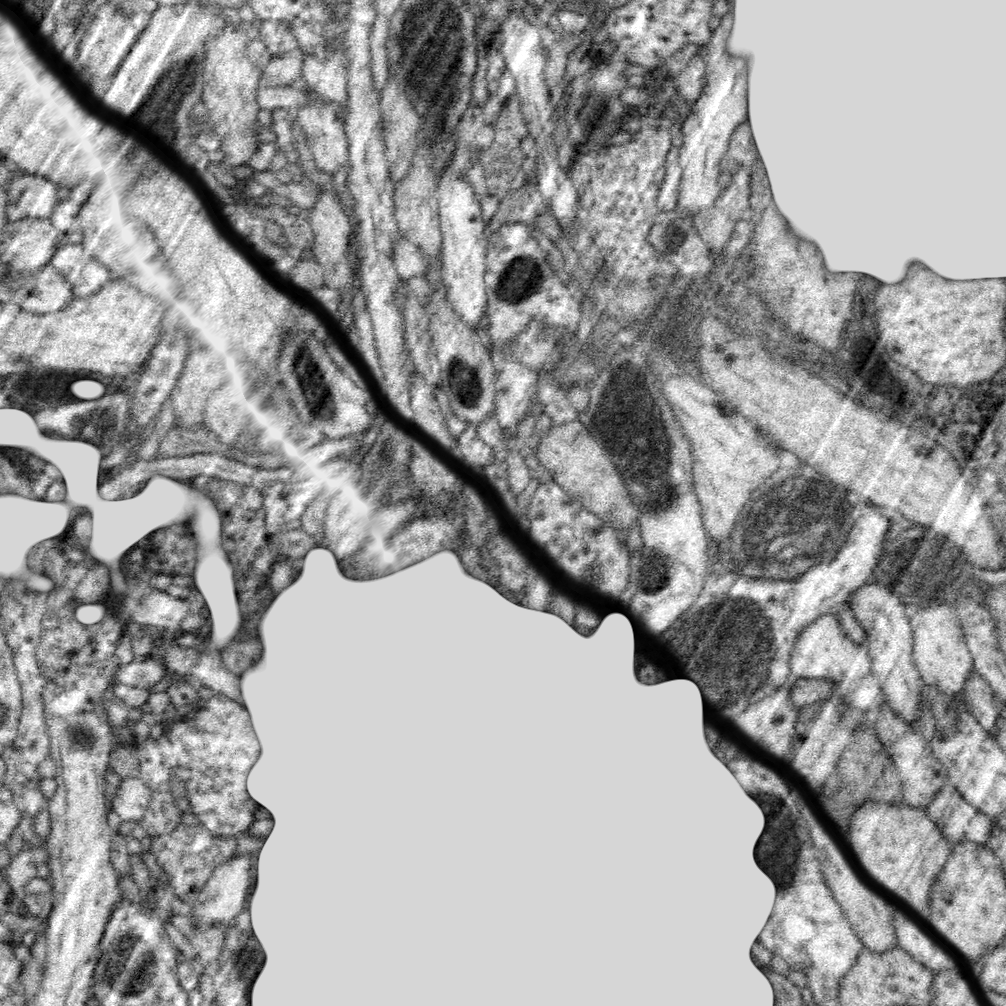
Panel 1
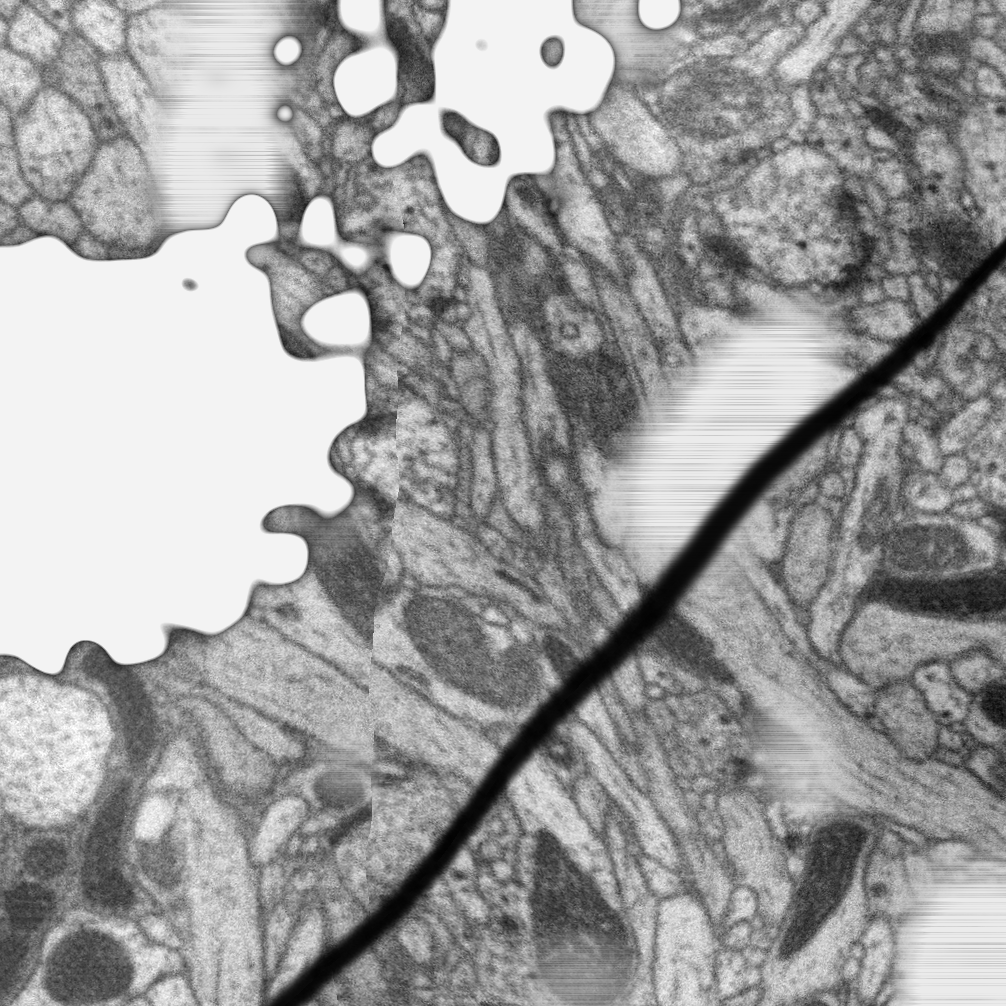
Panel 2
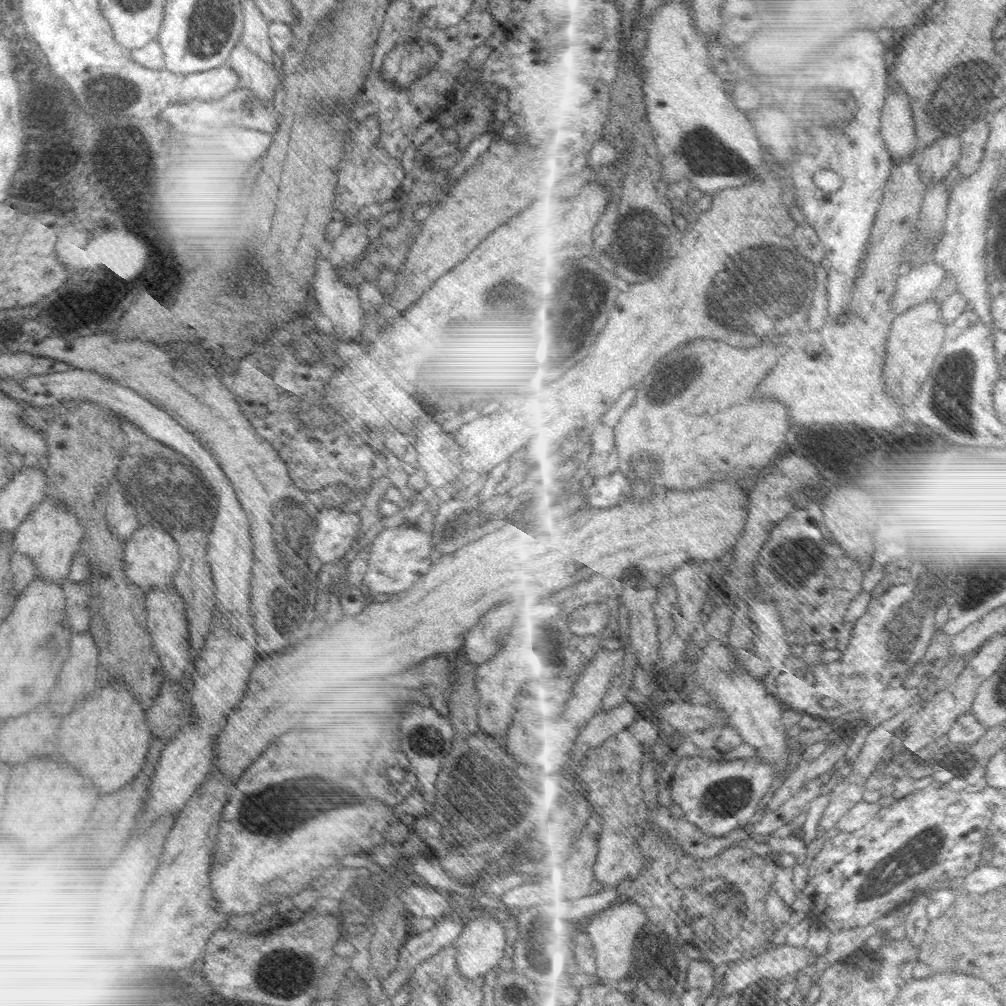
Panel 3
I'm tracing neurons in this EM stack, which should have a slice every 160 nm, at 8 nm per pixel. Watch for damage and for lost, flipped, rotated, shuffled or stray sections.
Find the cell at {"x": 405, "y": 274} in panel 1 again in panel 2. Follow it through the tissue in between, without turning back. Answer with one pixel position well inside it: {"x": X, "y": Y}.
{"x": 649, "y": 831}

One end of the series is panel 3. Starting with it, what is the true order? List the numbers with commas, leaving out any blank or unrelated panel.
3, 2, 1

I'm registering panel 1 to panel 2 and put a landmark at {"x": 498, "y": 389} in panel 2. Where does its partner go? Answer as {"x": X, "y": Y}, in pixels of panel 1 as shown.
{"x": 531, "y": 584}

